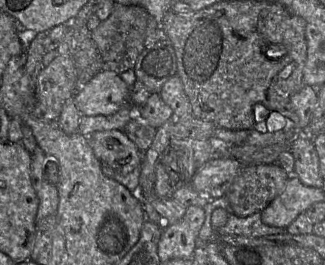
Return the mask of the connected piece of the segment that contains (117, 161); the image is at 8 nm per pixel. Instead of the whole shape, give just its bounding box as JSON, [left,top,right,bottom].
[88,130,143,173]

